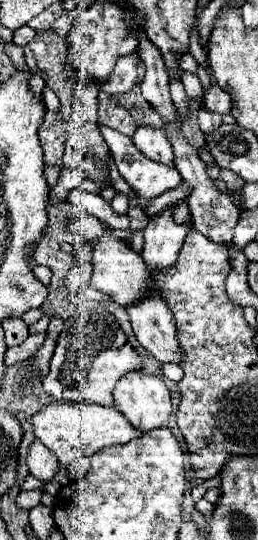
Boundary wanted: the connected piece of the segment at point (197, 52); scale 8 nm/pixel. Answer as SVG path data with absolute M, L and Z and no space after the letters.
M196 28L192 30L192 46L190 46L190 54L200 62L200 66L206 66L206 64L208 64L206 52L204 52L202 46L198 44L198 32L196 32Z

